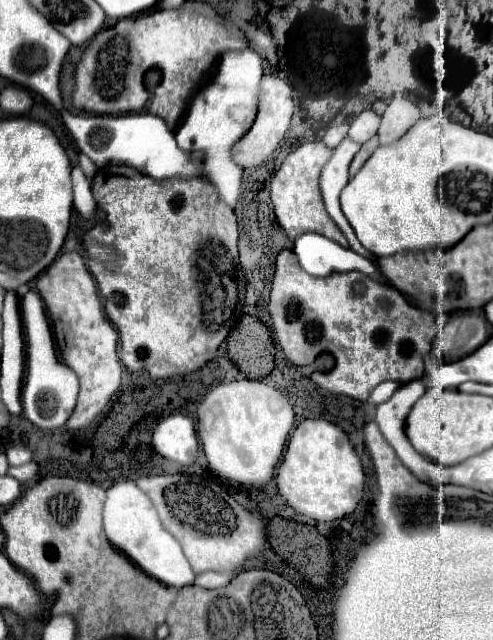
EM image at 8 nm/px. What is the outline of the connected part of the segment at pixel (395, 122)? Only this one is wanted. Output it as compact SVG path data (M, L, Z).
M392 97L386 111L382 113L378 137L380 145L390 145L394 139L400 139L408 127L420 119L420 109L406 97Z

